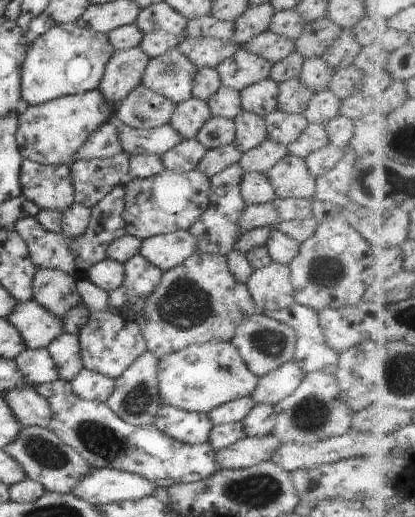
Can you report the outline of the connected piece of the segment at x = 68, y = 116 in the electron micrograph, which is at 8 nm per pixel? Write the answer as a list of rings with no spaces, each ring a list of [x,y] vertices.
[[[96,89],[57,98],[38,106],[29,106],[19,115],[16,144],[22,160],[50,166],[68,166],[89,136],[113,118],[111,105]]]

